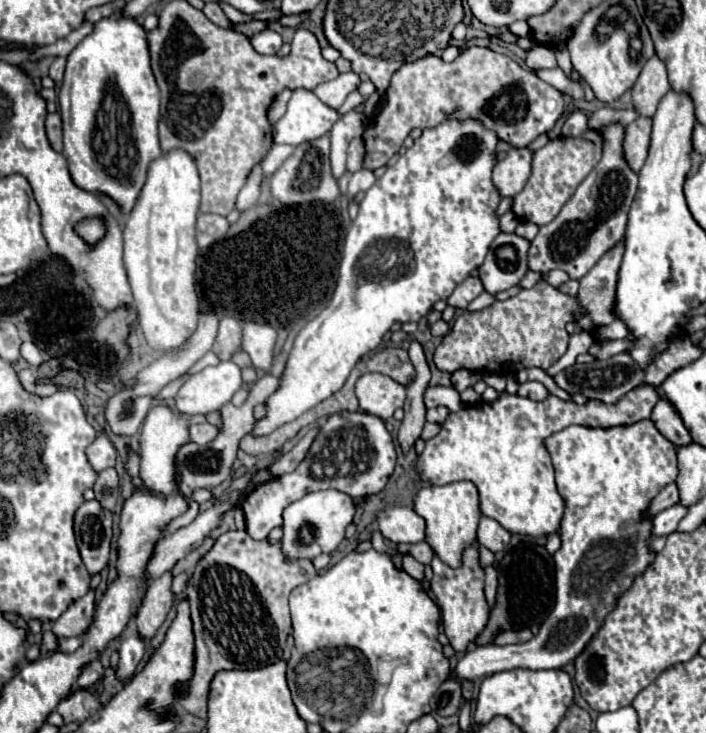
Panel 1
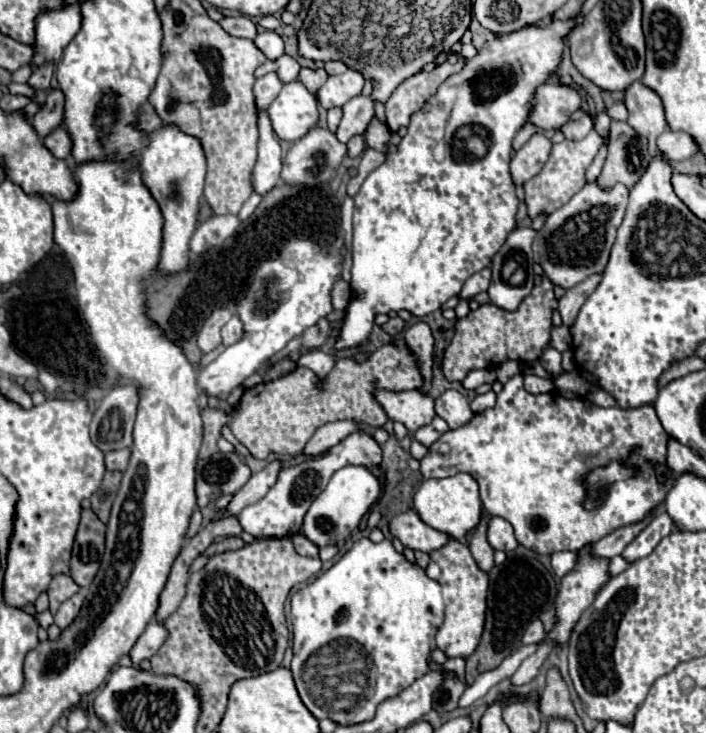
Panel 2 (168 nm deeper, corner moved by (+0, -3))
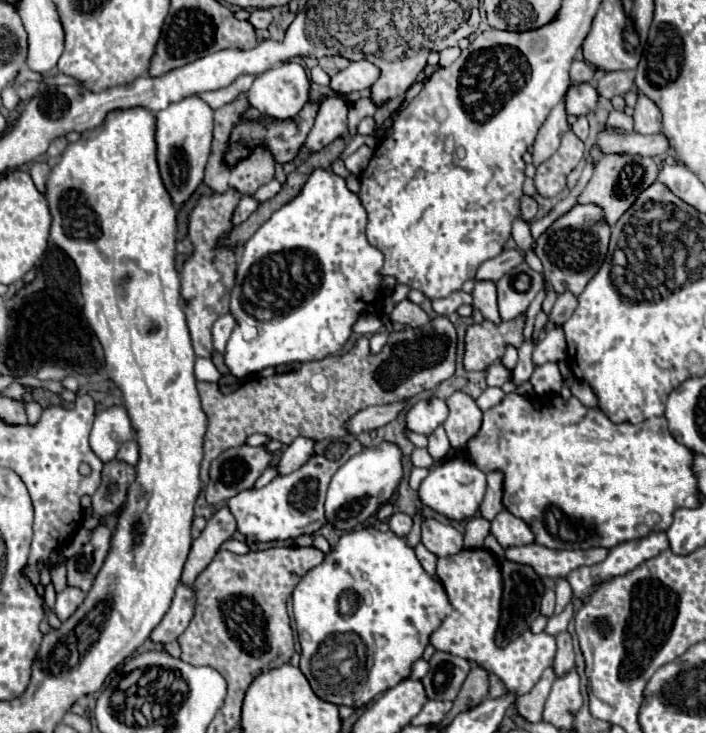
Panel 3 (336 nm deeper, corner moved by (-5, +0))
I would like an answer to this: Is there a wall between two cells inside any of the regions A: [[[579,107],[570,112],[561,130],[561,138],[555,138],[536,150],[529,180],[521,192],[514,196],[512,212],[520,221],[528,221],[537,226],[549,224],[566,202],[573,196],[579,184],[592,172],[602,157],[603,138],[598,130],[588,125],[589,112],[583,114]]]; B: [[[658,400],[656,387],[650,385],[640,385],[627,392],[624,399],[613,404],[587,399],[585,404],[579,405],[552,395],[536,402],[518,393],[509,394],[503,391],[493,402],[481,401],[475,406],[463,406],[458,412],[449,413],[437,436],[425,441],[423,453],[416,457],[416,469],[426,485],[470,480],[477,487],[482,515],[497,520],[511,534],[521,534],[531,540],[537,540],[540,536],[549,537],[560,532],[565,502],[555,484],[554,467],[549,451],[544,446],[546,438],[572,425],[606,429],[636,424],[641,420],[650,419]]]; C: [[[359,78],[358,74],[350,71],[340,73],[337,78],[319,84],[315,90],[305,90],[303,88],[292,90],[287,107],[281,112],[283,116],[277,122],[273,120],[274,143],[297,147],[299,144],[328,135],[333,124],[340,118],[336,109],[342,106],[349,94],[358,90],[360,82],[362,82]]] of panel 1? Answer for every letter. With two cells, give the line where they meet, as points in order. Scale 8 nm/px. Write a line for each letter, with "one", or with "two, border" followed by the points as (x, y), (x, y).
A: two, border (589, 129), (577, 136), (562, 136)
B: one
C: two, border (312, 90), (324, 103), (335, 109)

